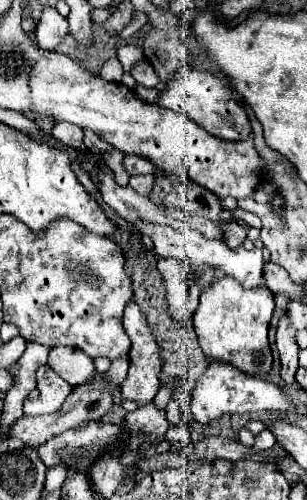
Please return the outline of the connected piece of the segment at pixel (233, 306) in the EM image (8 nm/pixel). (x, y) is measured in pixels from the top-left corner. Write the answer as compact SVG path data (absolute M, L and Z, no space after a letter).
M224 275L216 279L216 287L202 291L200 305L194 315L200 349L206 357L220 363L234 363L236 369L264 377L272 369L272 351L268 341L268 325L274 311L274 295L268 287L244 289L236 279Z

